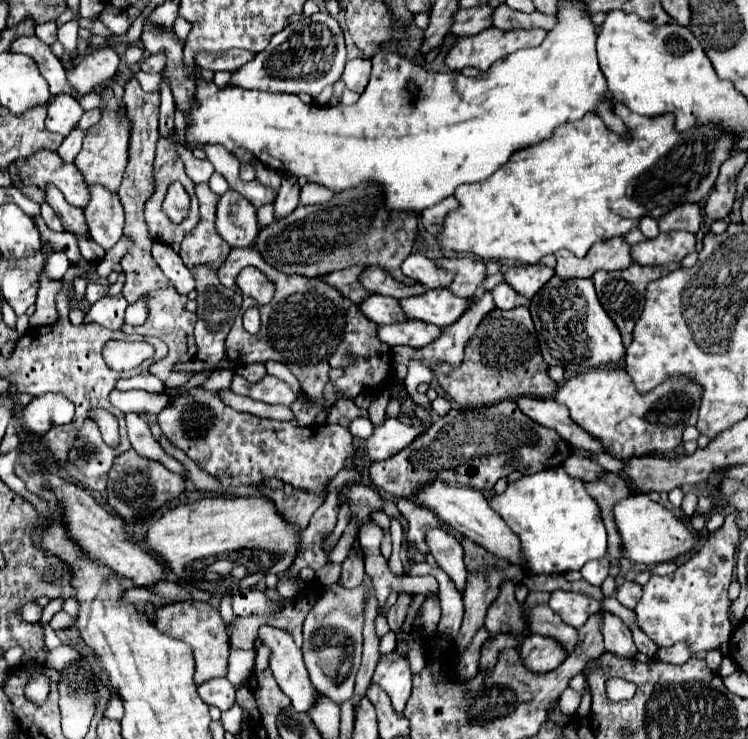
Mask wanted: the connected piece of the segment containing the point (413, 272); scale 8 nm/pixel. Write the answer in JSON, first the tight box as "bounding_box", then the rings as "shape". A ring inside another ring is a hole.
{"bounding_box":[402,254,454,290],"shape":[[[410,254],[404,264],[402,264],[402,272],[412,278],[418,280],[420,284],[424,284],[426,288],[438,290],[438,288],[448,288],[454,280],[454,272],[442,270],[434,260],[422,256],[422,254]]]}

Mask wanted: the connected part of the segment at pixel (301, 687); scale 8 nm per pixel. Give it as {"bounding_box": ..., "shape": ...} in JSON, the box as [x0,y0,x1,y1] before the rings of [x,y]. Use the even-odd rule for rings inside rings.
{"bounding_box":[258,626,318,712],"shape":[[[262,626],[258,630],[258,640],[272,650],[270,668],[282,692],[292,700],[298,712],[308,712],[318,698],[318,690],[308,678],[302,650],[294,644],[292,634],[274,626]]]}

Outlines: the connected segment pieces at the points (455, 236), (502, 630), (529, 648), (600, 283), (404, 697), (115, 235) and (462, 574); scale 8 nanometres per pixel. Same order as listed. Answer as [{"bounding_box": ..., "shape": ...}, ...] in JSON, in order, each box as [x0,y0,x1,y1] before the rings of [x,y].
[{"bounding_box":[436,102,732,264],"shape":[[[614,102],[614,112],[630,128],[630,138],[618,140],[614,132],[604,128],[604,122],[596,114],[588,114],[578,122],[558,126],[548,140],[514,152],[488,180],[458,186],[454,198],[460,206],[444,218],[444,228],[436,236],[440,248],[456,254],[474,254],[482,260],[518,260],[522,264],[536,264],[546,254],[562,248],[582,258],[592,244],[628,234],[644,216],[660,218],[684,202],[708,198],[720,164],[732,154],[732,134],[724,134],[712,126],[676,132],[672,114],[646,118],[618,102]]]},{"bounding_box":[484,582,530,636],"shape":[[[506,582],[500,588],[500,596],[488,608],[484,626],[490,632],[490,636],[498,636],[498,634],[526,636],[530,632],[522,618],[520,604],[514,598],[514,582]]]},{"bounding_box":[518,634,568,672],"shape":[[[530,634],[518,648],[518,654],[524,662],[524,666],[530,672],[550,672],[554,668],[558,668],[568,652],[566,648],[554,640],[554,638],[546,638],[546,636],[538,636],[538,634]]]},{"bounding_box":[594,264,680,346],"shape":[[[632,264],[626,270],[616,270],[616,272],[596,272],[594,274],[594,284],[596,284],[596,292],[598,298],[604,306],[604,310],[608,312],[608,316],[614,320],[614,324],[618,326],[620,334],[622,334],[622,342],[624,346],[630,346],[632,342],[632,330],[636,324],[636,318],[640,318],[642,310],[644,310],[644,300],[646,300],[646,286],[652,280],[662,278],[664,274],[672,272],[680,268],[680,264],[666,264],[666,266],[640,266],[640,264]]]},{"bounding_box":[372,652,412,714],"shape":[[[396,652],[380,656],[372,682],[378,684],[390,696],[394,710],[402,714],[412,688],[412,672],[408,660],[398,656]]]},{"bounding_box":[84,184,124,250],"shape":[[[100,184],[92,186],[92,200],[84,210],[84,216],[90,238],[104,250],[110,250],[122,238],[124,210],[116,192],[110,192]]]},{"bounding_box":[428,528,466,594],"shape":[[[432,528],[428,530],[428,546],[438,566],[450,576],[456,590],[460,590],[462,594],[466,588],[466,566],[462,544],[444,528]]]}]

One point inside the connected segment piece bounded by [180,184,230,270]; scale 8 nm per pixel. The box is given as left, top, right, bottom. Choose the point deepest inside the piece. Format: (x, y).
(204, 245)

